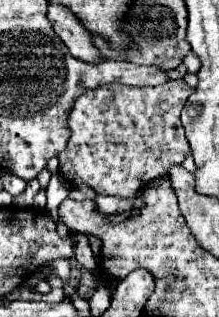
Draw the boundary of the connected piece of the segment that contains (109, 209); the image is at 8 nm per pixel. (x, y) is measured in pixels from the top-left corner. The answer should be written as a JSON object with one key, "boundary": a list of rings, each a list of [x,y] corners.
{"boundary":[[[139,194],[134,200],[123,200],[123,198],[115,198],[115,196],[97,196],[95,204],[97,204],[97,212],[101,212],[101,214],[115,214],[115,212],[127,212],[132,208],[138,210],[143,208]]]}

